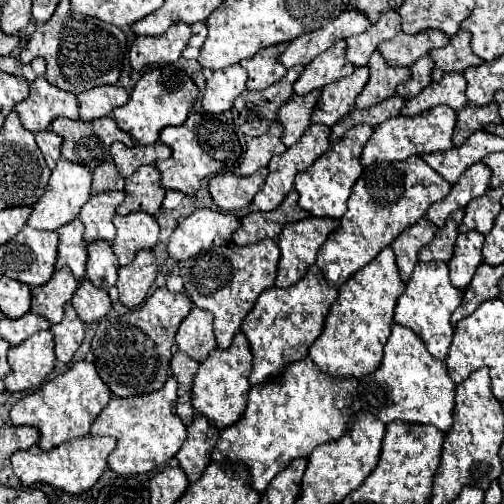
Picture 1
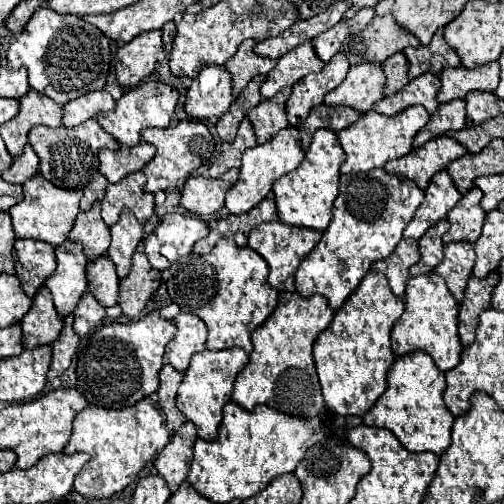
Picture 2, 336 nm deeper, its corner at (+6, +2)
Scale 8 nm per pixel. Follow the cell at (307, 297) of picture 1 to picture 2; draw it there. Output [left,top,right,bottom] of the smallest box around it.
[233,291,335,417]

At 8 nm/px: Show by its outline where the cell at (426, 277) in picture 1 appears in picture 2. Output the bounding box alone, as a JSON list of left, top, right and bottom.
[391,271,463,371]

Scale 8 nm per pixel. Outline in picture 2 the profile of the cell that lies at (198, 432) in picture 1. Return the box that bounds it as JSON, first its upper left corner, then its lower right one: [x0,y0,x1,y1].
[155,421,197,491]

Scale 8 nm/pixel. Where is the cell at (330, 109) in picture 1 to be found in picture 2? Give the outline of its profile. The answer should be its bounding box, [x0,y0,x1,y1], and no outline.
[287,51,349,125]

